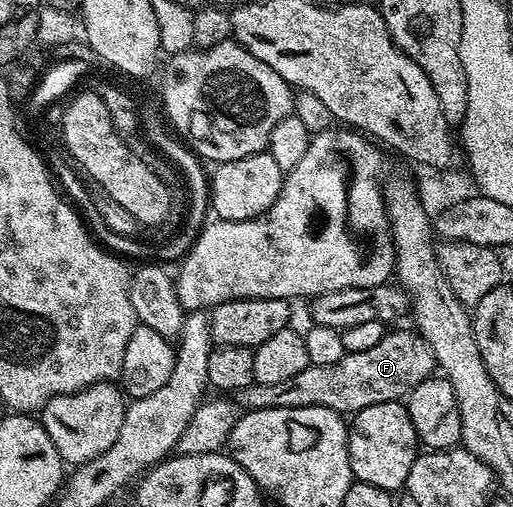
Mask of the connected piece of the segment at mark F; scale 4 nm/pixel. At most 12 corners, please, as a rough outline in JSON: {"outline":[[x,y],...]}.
{"outline":[[417,330],[336,365],[233,392],[246,411],[357,413],[405,400],[436,371]]}

